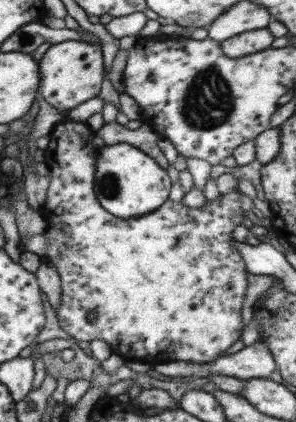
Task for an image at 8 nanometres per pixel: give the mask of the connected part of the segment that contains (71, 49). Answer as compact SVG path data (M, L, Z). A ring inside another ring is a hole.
M66 40L52 44L40 60L42 97L54 108L67 113L82 102L98 97L104 75L103 48L97 43Z

